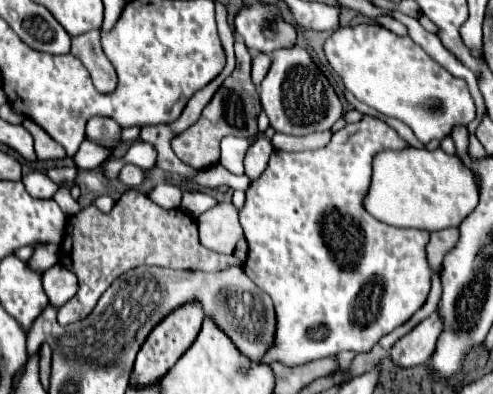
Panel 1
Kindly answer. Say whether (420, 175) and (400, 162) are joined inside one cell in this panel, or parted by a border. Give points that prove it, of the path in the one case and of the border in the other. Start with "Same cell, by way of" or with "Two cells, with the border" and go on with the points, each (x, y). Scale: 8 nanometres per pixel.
Same cell, by way of (411, 154)

